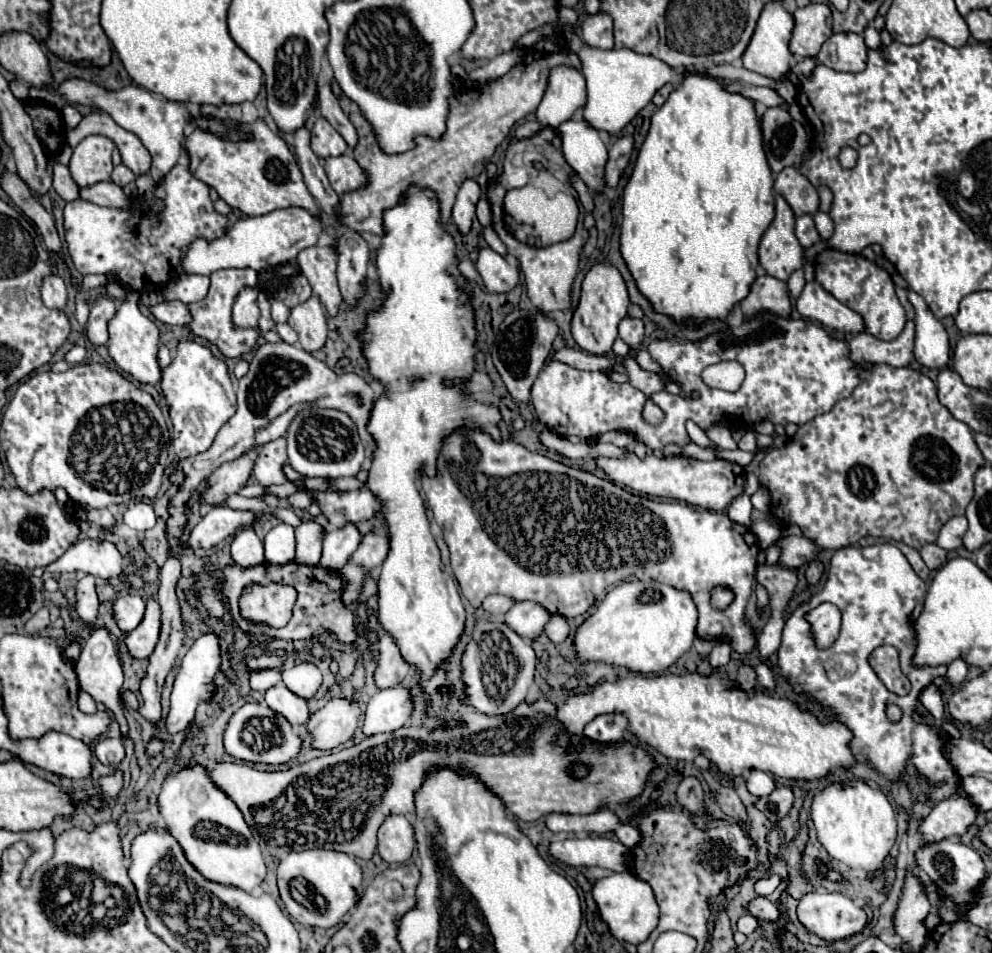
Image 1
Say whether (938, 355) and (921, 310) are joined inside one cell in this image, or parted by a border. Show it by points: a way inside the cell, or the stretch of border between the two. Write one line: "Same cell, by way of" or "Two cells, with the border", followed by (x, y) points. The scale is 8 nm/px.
Same cell, by way of (927, 333)

